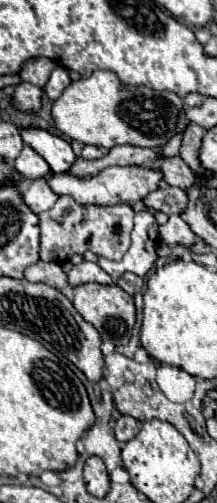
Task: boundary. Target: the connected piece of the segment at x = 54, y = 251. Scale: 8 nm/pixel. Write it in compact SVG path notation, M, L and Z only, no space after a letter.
M59 197L57 203L39 215L39 257L41 261L57 261L65 263L73 255L83 255L85 251L93 251L99 257L121 259L131 243L133 229L133 209L127 203L119 203L113 207L81 207L73 203L69 197Z

